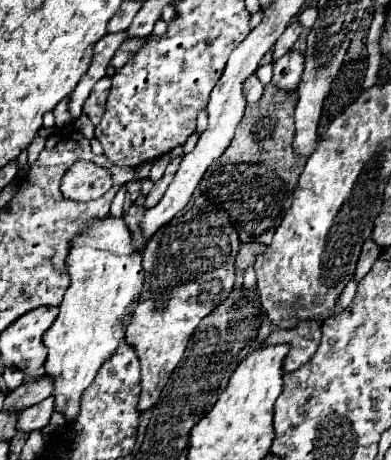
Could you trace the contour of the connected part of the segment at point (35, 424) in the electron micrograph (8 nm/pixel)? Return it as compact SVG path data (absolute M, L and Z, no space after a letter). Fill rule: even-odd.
M48 396L46 400L26 408L24 412L18 414L18 422L16 422L16 430L18 432L32 432L32 430L42 430L48 422L50 416L54 412L54 398Z

